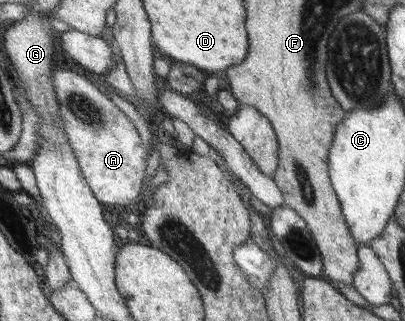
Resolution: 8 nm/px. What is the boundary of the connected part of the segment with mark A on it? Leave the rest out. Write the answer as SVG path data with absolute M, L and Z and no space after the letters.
M71 69L58 70L55 72L55 84L67 134L97 198L104 204L127 208L140 201L148 153L142 149L140 135L130 117L112 101L109 92L94 85L87 74Z

